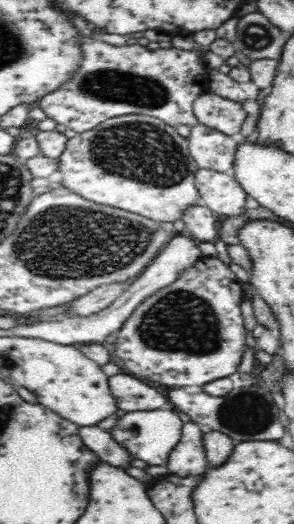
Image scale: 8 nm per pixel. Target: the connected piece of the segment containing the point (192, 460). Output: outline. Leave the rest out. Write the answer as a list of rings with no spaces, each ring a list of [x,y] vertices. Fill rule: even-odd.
[[[193,421],[183,425],[181,440],[169,452],[169,458],[164,463],[169,475],[185,478],[205,472],[207,458],[203,446],[203,430],[202,426]]]

